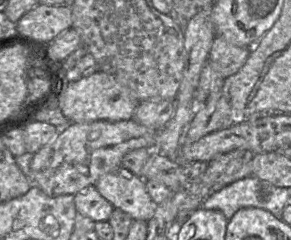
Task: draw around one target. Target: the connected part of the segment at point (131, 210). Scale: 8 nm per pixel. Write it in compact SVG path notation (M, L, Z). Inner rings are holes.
M122 166L101 176L93 186L133 220L149 221L158 205L148 194L145 181Z

